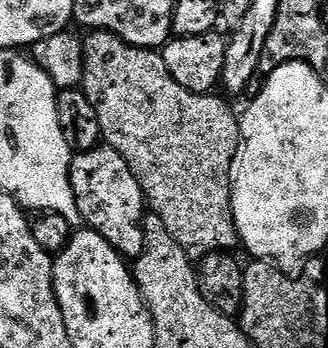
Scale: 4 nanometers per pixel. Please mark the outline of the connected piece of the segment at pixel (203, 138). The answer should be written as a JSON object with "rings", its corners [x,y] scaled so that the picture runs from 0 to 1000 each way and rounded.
{"rings":[[[277,89],[262,103],[250,109],[253,241],[247,253],[271,284],[271,296],[284,296],[284,307],[296,319],[296,353],[308,353],[308,376],[314,379],[311,402],[338,425],[354,428],[381,457],[381,468],[393,468],[457,609],[482,618],[497,649],[515,664],[515,675],[527,675],[534,695],[555,704],[585,741],[607,744],[637,727],[686,727],[713,718],[729,690],[729,667],[716,658],[713,629],[704,626],[704,471],[729,420],[729,336],[723,325],[713,325],[674,282],[655,279],[659,273],[582,267],[564,250],[552,250],[552,239],[540,239],[540,227],[527,227],[527,216],[515,216],[515,193],[503,193],[494,149],[405,135],[341,95]]]}

